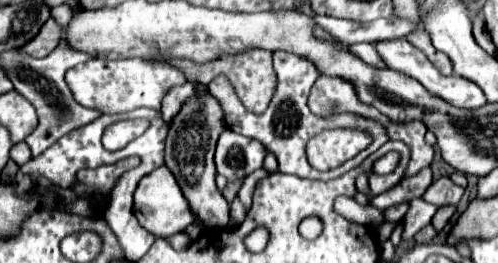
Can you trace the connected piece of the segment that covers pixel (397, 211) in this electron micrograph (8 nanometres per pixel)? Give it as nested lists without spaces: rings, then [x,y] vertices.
[[[408,202],[398,204],[384,211],[385,219],[387,219],[387,222],[399,222],[403,219],[407,211],[408,211]]]

